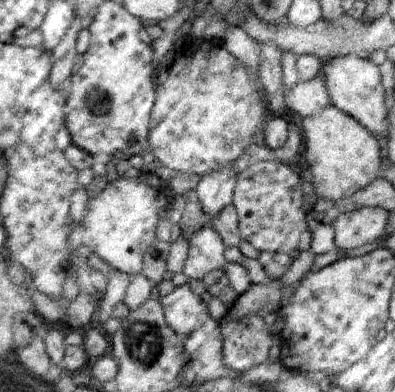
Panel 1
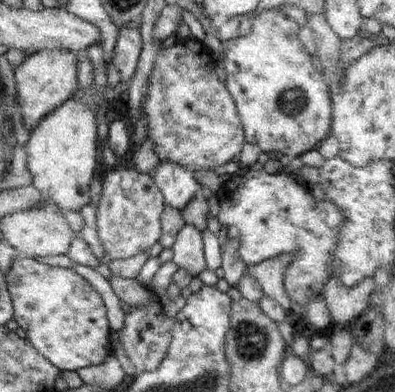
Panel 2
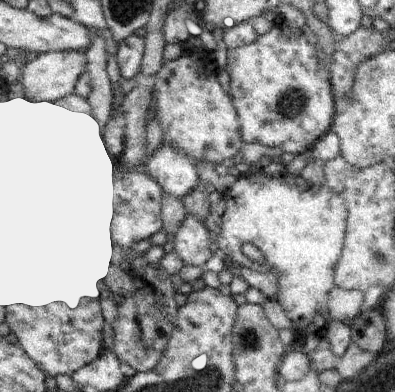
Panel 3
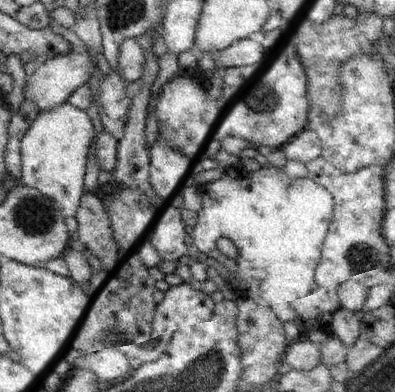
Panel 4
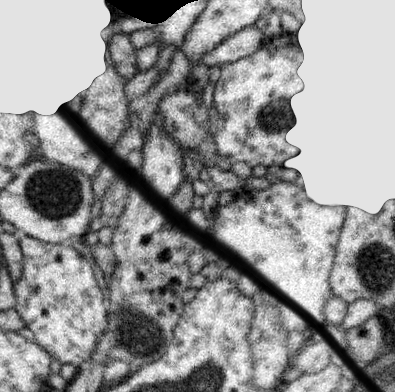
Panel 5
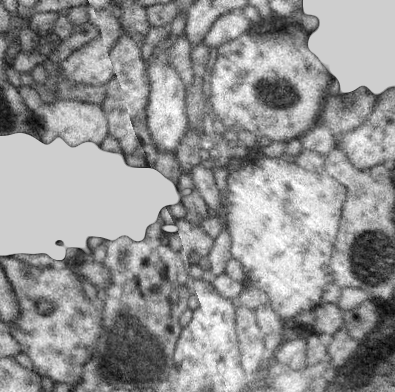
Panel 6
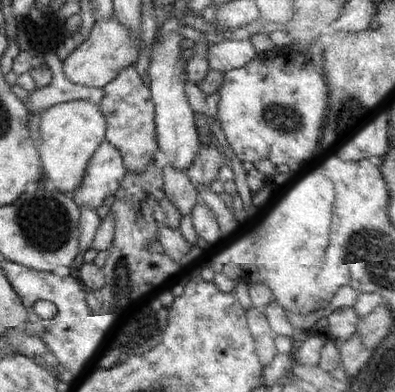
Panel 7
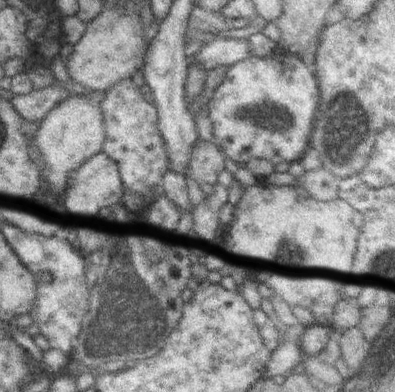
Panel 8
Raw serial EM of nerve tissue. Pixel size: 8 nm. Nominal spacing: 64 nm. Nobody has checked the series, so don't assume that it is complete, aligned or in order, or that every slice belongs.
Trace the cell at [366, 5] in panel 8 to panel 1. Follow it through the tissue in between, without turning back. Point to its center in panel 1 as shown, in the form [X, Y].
[58, 16]

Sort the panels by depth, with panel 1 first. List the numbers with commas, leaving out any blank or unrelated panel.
1, 2, 3, 4, 5, 6, 7, 8

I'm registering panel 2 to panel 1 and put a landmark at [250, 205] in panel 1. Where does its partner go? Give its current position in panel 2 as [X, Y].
[147, 212]

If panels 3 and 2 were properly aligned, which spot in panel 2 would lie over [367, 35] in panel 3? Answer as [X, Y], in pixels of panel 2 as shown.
[371, 33]

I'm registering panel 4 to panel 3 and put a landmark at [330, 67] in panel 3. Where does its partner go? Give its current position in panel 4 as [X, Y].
[302, 60]

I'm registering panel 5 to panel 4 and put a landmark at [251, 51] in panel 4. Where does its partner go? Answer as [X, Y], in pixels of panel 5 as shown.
[251, 42]

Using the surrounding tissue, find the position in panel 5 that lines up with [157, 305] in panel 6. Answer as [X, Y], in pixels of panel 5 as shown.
[155, 285]

